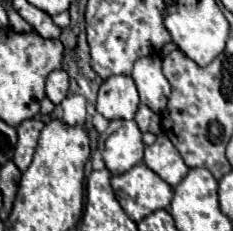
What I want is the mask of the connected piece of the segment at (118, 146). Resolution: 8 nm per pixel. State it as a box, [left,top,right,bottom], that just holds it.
[102,121,144,175]

